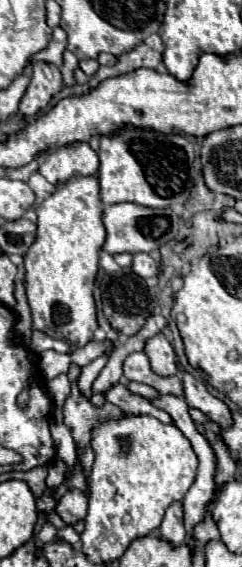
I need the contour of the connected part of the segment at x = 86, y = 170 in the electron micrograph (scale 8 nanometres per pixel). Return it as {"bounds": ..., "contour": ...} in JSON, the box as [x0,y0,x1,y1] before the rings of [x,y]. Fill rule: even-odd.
{"bounds":[37,143,99,185],"contour":[[[87,143],[61,147],[47,155],[45,163],[37,169],[49,183],[59,185],[73,177],[89,177],[99,171],[99,157]]]}

